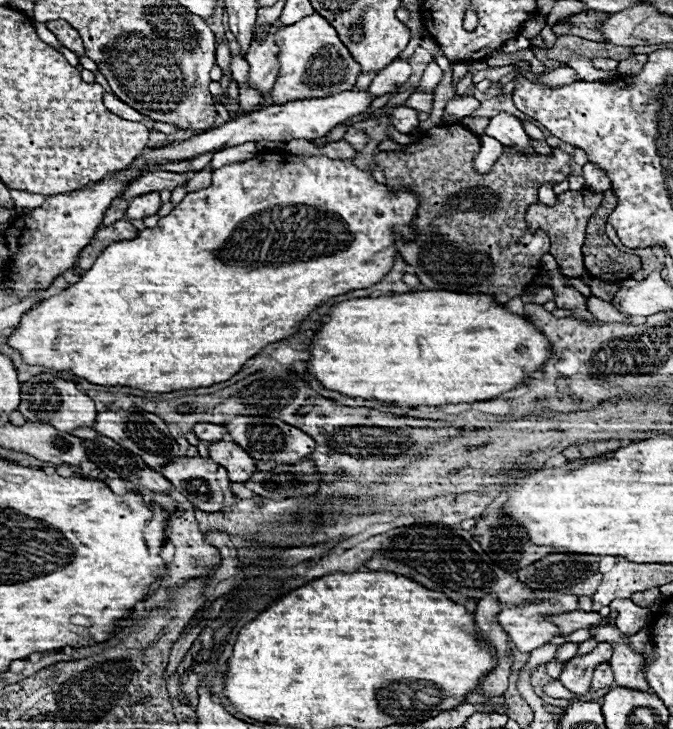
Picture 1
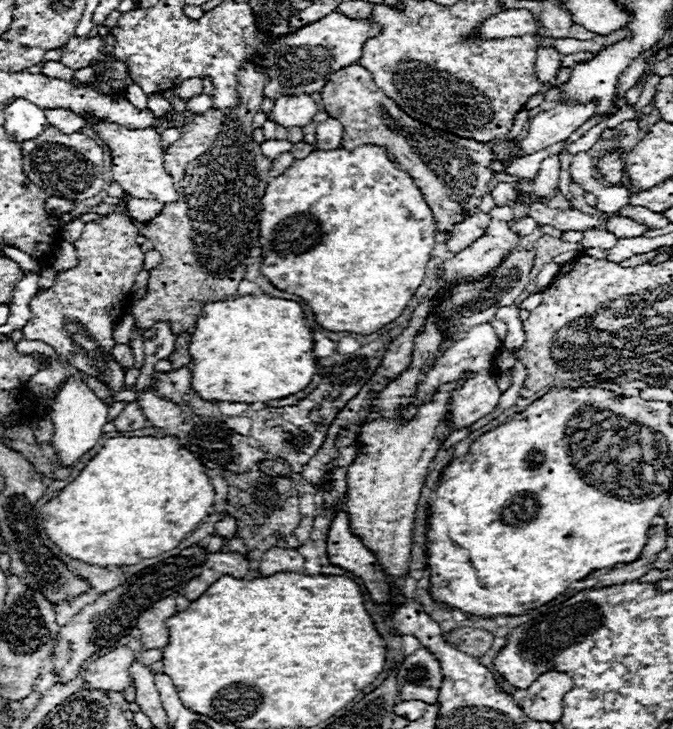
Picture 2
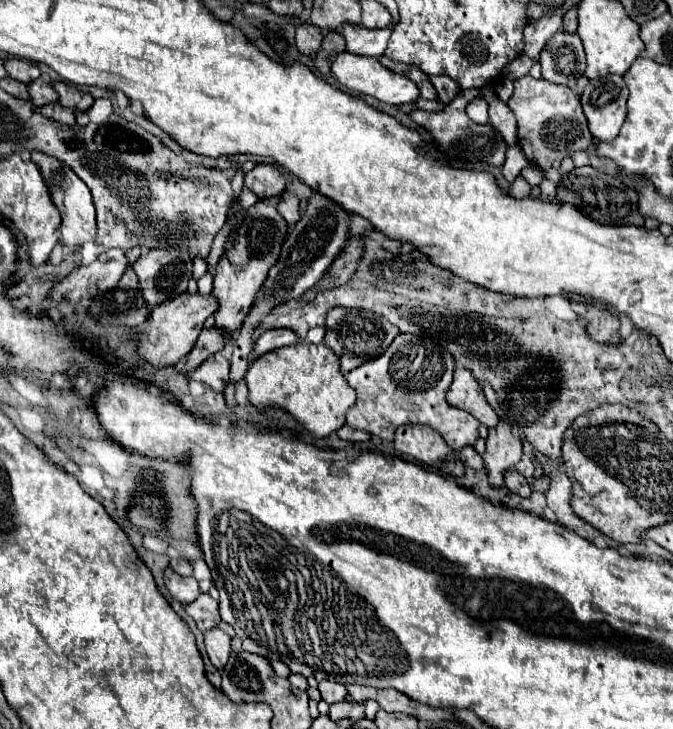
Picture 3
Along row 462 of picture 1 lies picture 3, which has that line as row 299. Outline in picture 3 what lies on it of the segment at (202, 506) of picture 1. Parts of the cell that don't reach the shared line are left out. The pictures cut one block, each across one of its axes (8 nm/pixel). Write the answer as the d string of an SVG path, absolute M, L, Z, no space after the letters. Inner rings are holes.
M180 294L178 298L170 298L170 302L162 302L162 306L156 306L156 310L150 314L146 322L146 330L140 334L140 356L146 358L152 366L168 366L178 364L182 356L186 356L198 338L198 334L204 328L204 320L212 316L218 310L218 302L212 294L202 296L196 294Z

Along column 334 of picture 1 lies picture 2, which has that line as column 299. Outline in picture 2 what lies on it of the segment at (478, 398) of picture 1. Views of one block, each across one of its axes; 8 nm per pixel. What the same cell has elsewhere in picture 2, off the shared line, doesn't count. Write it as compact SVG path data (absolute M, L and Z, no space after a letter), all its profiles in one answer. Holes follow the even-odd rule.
M268 294L258 296L238 296L234 300L208 302L198 316L196 330L190 342L192 356L192 388L204 400L212 402L270 402L278 398L286 398L304 390L314 374L316 374L316 358L314 358L314 338L312 328L304 322L302 306L294 300L272 298Z

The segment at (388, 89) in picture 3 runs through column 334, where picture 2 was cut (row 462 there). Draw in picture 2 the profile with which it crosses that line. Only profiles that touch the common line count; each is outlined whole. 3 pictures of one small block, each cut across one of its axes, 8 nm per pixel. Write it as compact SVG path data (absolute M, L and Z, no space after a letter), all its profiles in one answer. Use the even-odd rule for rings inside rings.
M74 374L68 378L66 386L52 400L50 420L54 424L52 446L62 466L74 466L90 448L96 446L102 436L102 426L108 422L108 406L82 382L82 374Z

